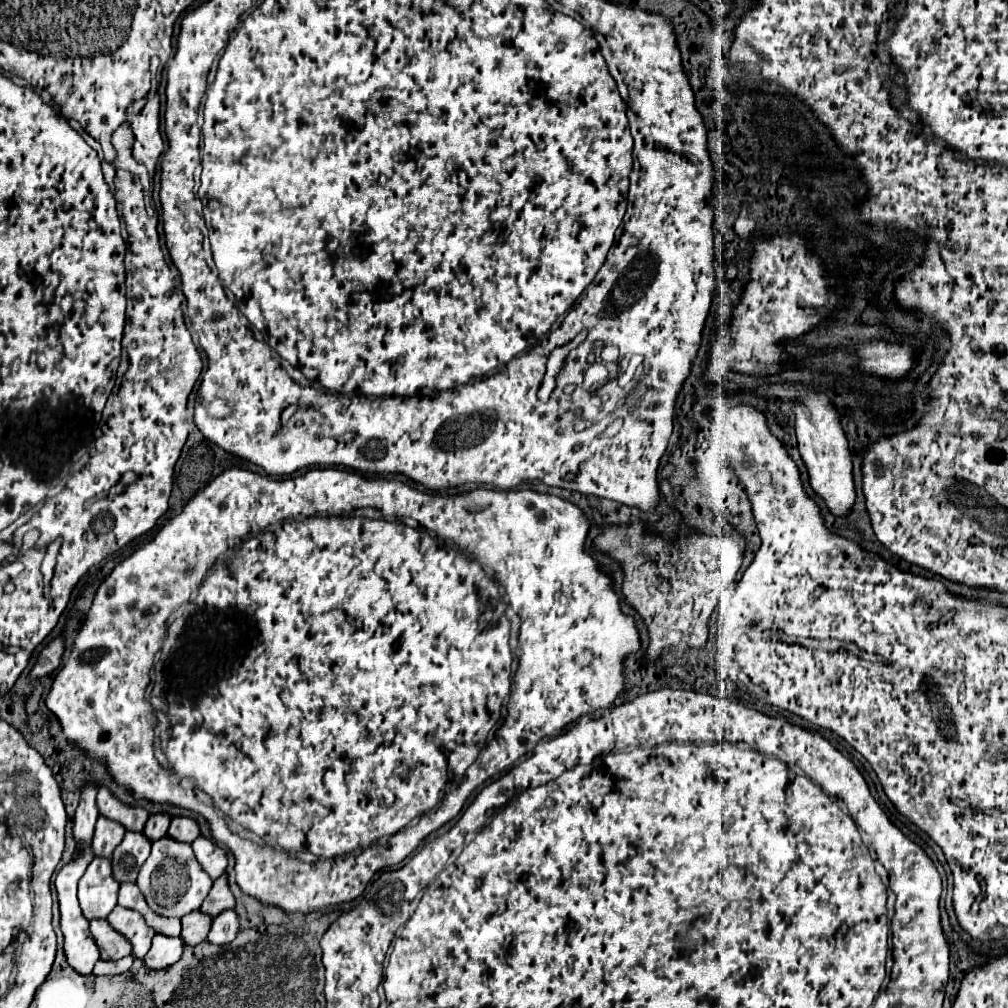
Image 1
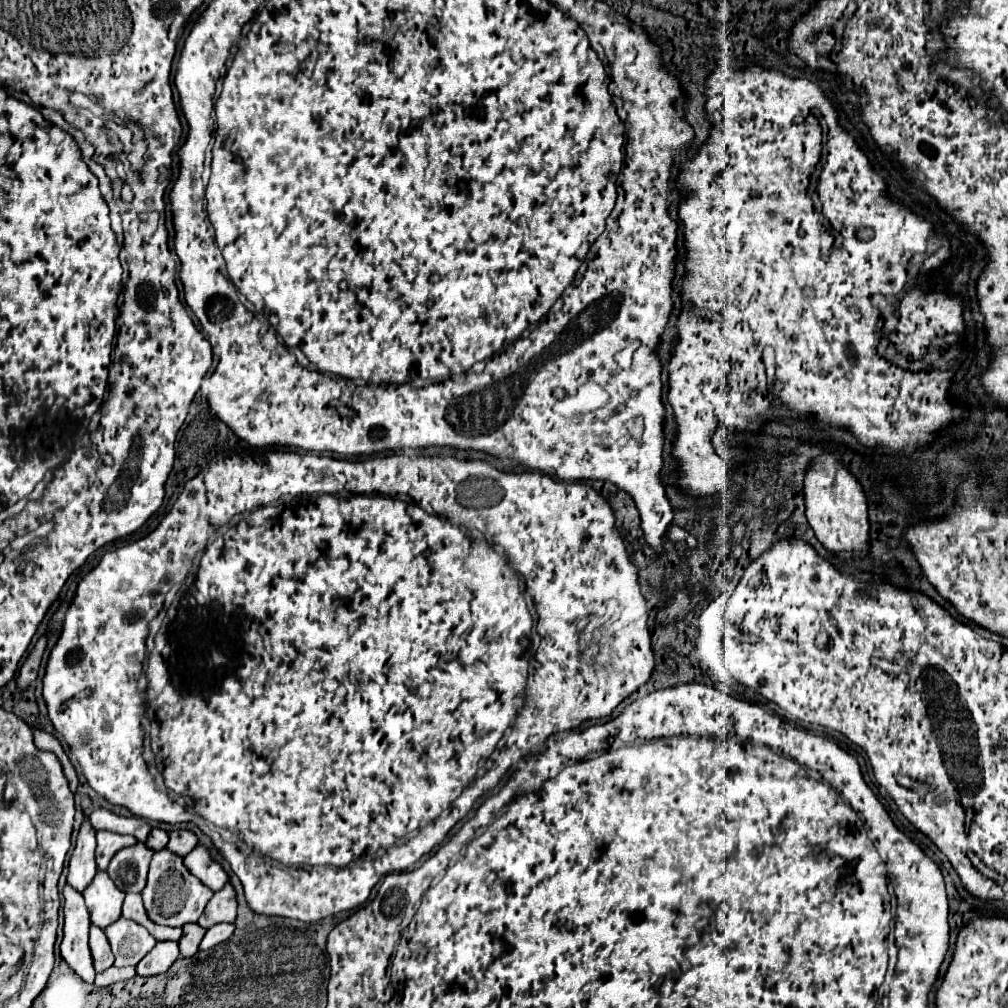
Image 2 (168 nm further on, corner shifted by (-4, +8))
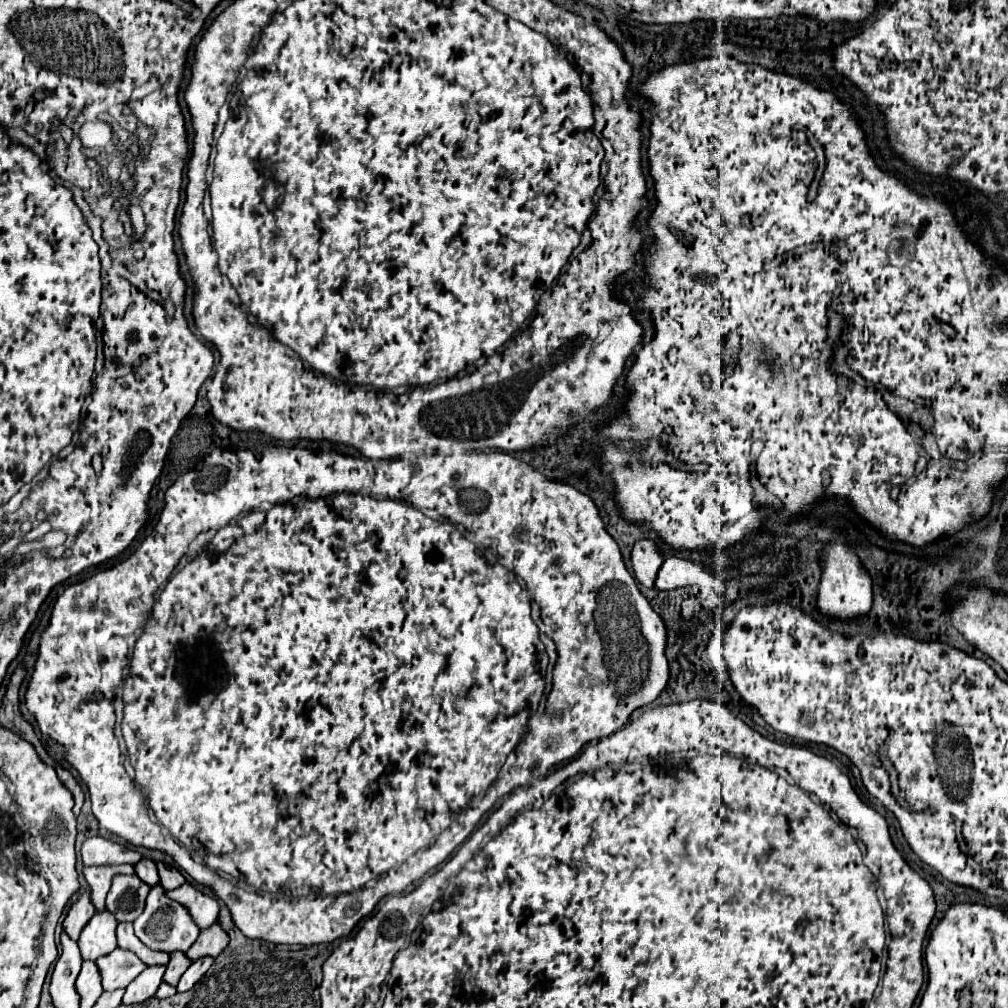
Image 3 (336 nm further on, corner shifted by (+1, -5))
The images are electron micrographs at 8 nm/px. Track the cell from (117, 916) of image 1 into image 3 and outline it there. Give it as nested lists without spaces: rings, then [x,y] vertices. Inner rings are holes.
[[[116,947],[114,951],[110,951],[108,955],[98,957],[96,961],[100,975],[102,975],[102,987],[106,991],[114,991],[114,989],[126,989],[128,983],[140,975],[140,971],[146,967],[146,963],[142,963],[132,951],[126,951],[122,947]]]

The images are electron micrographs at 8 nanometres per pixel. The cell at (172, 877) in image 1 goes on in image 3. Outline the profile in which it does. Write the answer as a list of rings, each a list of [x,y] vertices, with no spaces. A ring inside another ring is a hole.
[[[162,885],[150,887],[150,893],[146,897],[146,907],[144,907],[142,915],[134,921],[134,929],[136,929],[136,937],[144,945],[148,945],[154,951],[166,951],[166,953],[186,951],[200,933],[200,927],[192,919],[190,911],[182,903],[170,899]]]

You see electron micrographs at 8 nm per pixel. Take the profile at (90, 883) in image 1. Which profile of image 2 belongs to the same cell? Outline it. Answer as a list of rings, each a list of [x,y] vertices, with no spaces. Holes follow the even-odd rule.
[[[97,872],[89,888],[83,892],[83,898],[89,908],[91,924],[107,928],[121,916],[121,904],[125,894],[111,882],[107,872]]]

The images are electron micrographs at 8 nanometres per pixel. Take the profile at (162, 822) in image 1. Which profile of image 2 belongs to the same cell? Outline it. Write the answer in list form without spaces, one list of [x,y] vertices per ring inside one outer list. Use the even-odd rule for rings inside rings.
[[[153,828],[151,834],[149,834],[149,838],[145,840],[145,844],[155,852],[155,850],[163,850],[163,848],[167,846],[167,840],[169,840],[169,836],[167,836],[165,830],[161,830],[161,828]]]

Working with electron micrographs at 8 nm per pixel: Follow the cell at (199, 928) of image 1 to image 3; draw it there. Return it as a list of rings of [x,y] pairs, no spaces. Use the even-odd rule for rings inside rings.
[[[174,951],[174,953],[170,955],[170,963],[168,963],[168,967],[166,967],[164,981],[170,983],[170,985],[176,985],[176,983],[180,981],[182,973],[186,971],[186,967],[188,967],[190,963],[192,963],[192,961],[188,959],[186,953],[182,953],[182,951]]]

